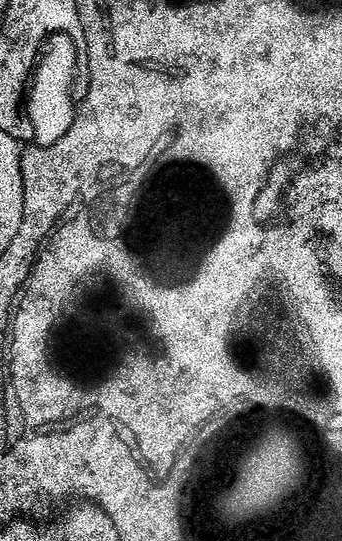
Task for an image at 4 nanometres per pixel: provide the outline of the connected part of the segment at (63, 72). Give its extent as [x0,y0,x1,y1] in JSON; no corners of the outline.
[25,32,77,146]

